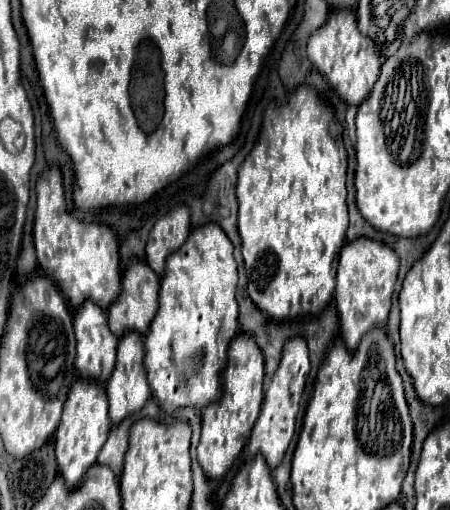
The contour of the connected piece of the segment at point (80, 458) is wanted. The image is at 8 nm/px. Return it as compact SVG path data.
M77 381L69 391L67 403L63 407L63 417L55 433L55 455L57 455L59 471L65 479L65 485L71 491L81 485L87 469L95 465L97 455L105 445L109 431L111 431L111 419L109 419L109 403L105 389L95 387L95 383Z

